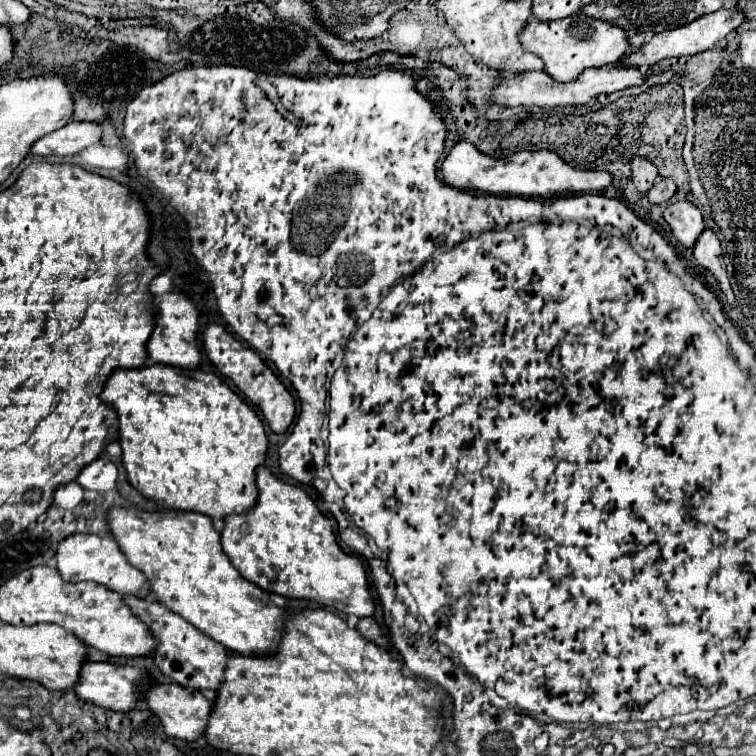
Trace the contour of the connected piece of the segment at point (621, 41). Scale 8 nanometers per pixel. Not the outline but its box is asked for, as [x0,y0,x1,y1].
[522,12,630,82]

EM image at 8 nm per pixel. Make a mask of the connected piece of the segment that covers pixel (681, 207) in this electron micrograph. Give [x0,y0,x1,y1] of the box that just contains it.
[664,202,706,248]

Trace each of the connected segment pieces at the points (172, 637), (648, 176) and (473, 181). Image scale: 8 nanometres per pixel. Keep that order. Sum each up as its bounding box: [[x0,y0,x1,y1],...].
[[124,596,230,690],[632,156,658,194],[442,142,612,198]]

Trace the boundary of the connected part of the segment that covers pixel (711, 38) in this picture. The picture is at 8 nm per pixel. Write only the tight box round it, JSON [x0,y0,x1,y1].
[624,6,744,68]

